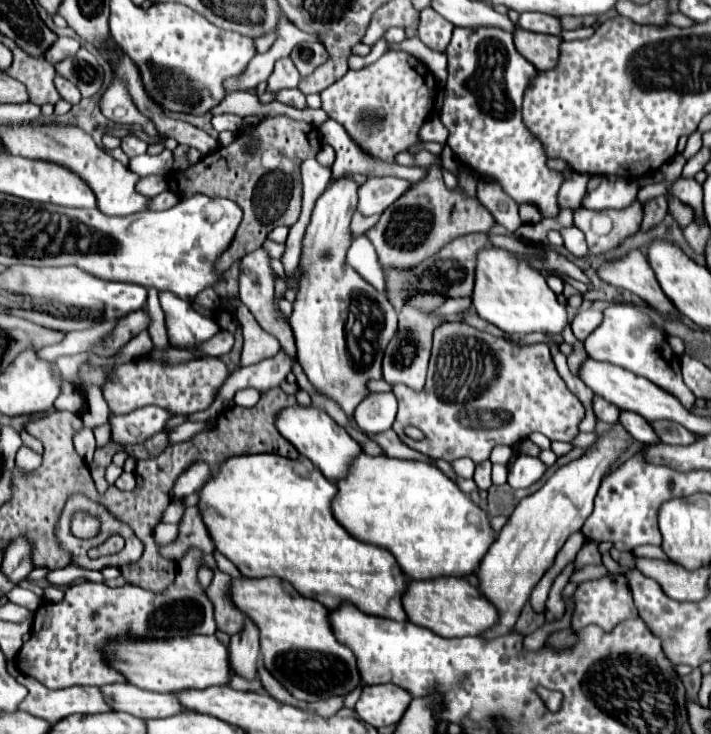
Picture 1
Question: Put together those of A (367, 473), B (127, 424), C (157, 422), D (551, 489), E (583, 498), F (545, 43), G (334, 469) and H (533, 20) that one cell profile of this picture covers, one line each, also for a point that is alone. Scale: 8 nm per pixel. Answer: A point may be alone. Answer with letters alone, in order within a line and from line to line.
A
B C
D E
F
G
H

